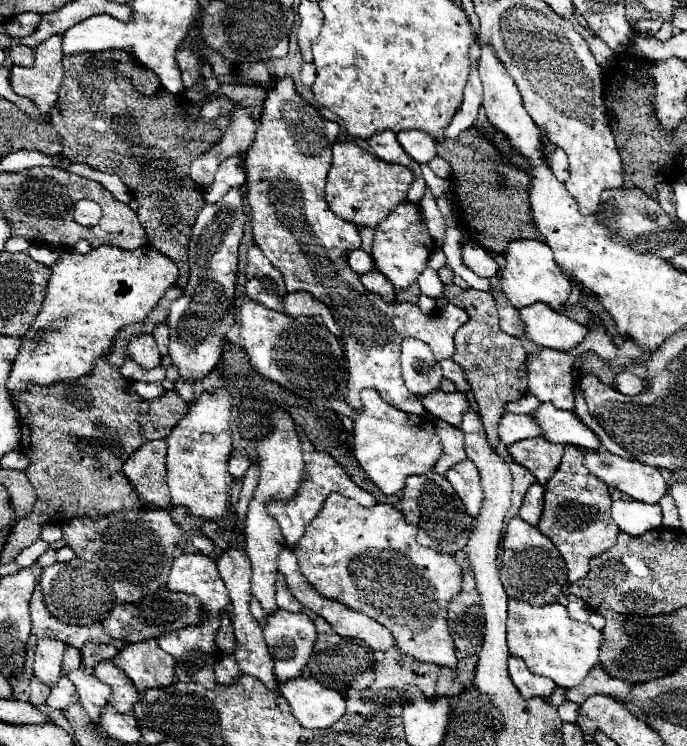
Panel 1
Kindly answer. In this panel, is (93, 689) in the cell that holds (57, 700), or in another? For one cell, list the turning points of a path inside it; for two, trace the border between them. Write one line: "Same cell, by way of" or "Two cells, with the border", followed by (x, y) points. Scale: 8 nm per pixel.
Two cells, with the border (64, 675), (68, 679), (70, 679), (70, 681), (73, 683), (73, 686), (76, 688), (78, 701)

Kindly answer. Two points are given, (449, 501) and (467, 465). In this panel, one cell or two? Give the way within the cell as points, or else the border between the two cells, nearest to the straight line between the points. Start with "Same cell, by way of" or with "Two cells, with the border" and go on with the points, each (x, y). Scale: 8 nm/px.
Two cells, with the border (446, 476), (453, 490), (460, 497), (461, 502), (464, 502), (466, 511), (473, 518)

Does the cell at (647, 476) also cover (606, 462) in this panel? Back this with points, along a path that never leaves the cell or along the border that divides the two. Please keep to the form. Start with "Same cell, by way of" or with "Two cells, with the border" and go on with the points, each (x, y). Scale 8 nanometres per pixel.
Same cell, by way of (619, 464)

